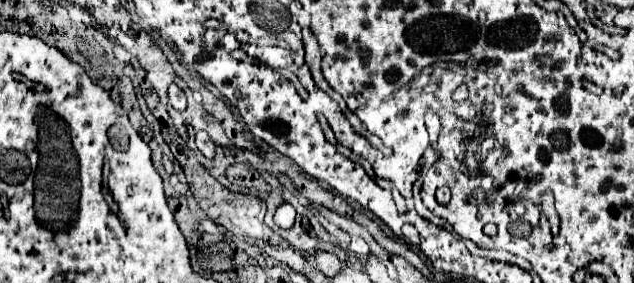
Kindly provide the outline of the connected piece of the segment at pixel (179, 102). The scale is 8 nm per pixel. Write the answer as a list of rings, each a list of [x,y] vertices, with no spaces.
[[[171,84],[168,88],[168,98],[171,105],[179,111],[187,108],[187,99],[184,92],[175,84]]]

